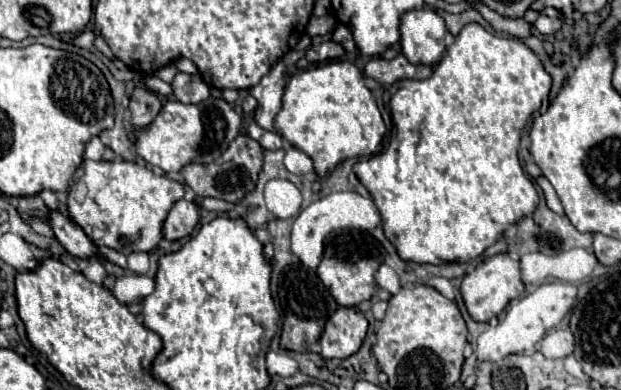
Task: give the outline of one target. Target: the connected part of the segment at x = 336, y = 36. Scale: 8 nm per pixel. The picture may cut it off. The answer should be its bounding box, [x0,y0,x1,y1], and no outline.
[332,24,356,52]

